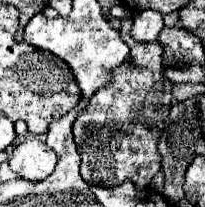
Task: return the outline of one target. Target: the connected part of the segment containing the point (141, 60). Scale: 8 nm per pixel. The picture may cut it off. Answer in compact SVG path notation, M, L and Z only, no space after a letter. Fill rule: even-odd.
M124 17L120 35L130 45L132 63L128 59L112 71L112 81L94 93L90 105L72 125L74 141L82 157L80 175L86 183L98 187L116 187L126 179L138 187L148 187L160 171L162 157L158 153L158 141L172 107L172 85L164 77L162 45L158 41L140 43L132 39L130 29L132 17Z

